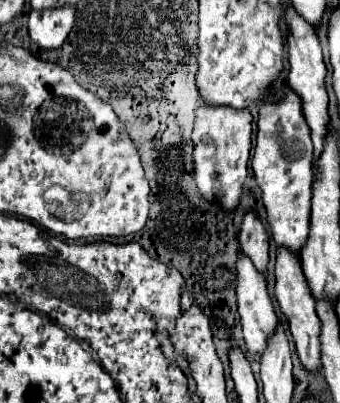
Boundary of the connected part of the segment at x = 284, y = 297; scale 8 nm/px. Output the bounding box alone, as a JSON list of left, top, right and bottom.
[275,249,321,371]

